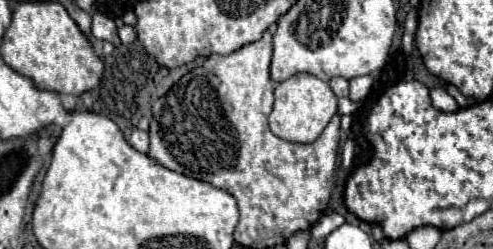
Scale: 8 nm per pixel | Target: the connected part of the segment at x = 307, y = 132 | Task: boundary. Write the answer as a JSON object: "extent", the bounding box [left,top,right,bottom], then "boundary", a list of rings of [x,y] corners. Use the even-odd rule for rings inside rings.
{"extent":[269,74,337,144],"boundary":[[[297,74],[275,84],[275,104],[269,114],[269,128],[287,142],[307,144],[319,138],[333,114],[337,114],[337,96],[329,90],[329,84],[313,74]]]}

